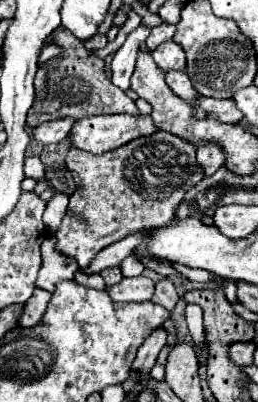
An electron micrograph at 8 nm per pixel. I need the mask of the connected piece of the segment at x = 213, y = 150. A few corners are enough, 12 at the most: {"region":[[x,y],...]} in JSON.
{"region":[[217,142],[197,146],[197,162],[205,176],[225,164],[225,150]]}

